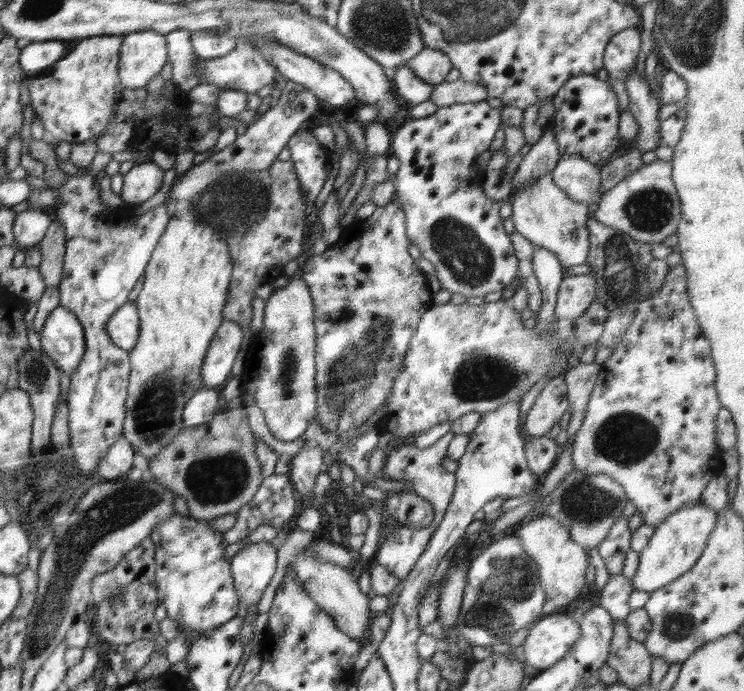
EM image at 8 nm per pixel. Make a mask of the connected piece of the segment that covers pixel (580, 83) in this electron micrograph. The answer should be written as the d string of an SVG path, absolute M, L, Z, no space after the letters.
M579 75L569 78L560 90L553 94L556 112L550 122L558 150L564 154L578 154L584 160L597 163L610 156L618 146L620 103L614 89L604 75Z

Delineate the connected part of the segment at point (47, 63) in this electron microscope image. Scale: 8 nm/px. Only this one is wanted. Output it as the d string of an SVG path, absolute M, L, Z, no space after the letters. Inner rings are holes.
M32 41L22 48L19 55L19 68L28 77L34 76L62 59L63 41Z

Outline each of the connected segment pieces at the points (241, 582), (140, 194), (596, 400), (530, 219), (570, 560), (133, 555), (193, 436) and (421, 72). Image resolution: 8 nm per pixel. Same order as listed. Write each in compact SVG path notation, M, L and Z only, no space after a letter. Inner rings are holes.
M268 542L243 547L230 561L240 604L257 604L276 570L277 550Z
M142 161L135 164L129 172L123 175L121 198L126 206L138 207L152 198L162 186L164 171L152 161Z
M684 264L677 265L668 270L666 282L662 284L660 290L651 292L648 299L642 301L637 306L637 312L631 325L623 334L622 339L612 348L610 358L600 364L600 372L596 376L596 384L590 401L586 408L585 418L582 427L578 430L575 437L575 444L572 454L572 463L574 470L580 470L587 474L606 474L614 478L623 488L629 502L634 503L637 512L642 515L644 524L657 527L664 519L674 514L679 508L696 504L700 501L704 488L708 482L717 474L714 471L718 464L718 456L716 454L716 422L719 411L723 408L718 399L716 390L716 369L714 361L711 357L710 341L704 336L702 328L697 322L696 314L688 300L687 276Z
M551 174L538 178L532 186L513 188L511 218L516 232L534 245L553 252L565 268L586 263L590 250L588 219L592 215L585 203L569 200L566 192L554 184Z
M531 515L529 518L522 520L519 524L517 524L517 526L514 526L514 528L511 529L509 533L514 534L514 536L518 538L522 549L526 552L526 555L533 559L538 565L539 581L542 585L542 588L544 589L546 598L539 618L536 618L534 622L530 622L530 624L527 624L524 626L524 628L522 628L522 630L518 630L518 632L515 632L506 640L507 644L520 647L523 643L523 640L526 639L526 635L528 635L530 627L532 627L532 625L534 625L538 619L542 619L542 617L546 617L546 615L552 615L554 613L564 611L569 606L569 604L574 601L574 599L583 594L586 586L585 576L586 569L589 564L589 558L587 557L587 550L571 540L569 528L558 522L556 518L552 518L552 516Z
M150 538L120 559L114 569L96 575L92 579L91 602L94 602L94 630L96 635L112 644L126 644L150 639L154 640L154 651L162 654L168 645L160 634L159 622L154 619L154 610L159 605L155 581L155 545Z
M235 403L229 411L218 414L211 422L181 432L158 455L152 457L148 470L157 483L165 489L184 496L187 500L189 514L194 519L209 521L225 514L236 514L252 500L264 479L261 476L261 465L256 457L255 436L249 426L246 408Z
M424 47L407 61L407 68L418 78L430 84L440 84L453 70L448 56L440 50Z

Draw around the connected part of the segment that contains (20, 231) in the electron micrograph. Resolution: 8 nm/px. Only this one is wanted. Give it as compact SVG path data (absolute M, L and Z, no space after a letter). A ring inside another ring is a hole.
M28 209L17 214L13 222L12 234L18 250L25 252L45 240L50 222L50 214L43 211Z

